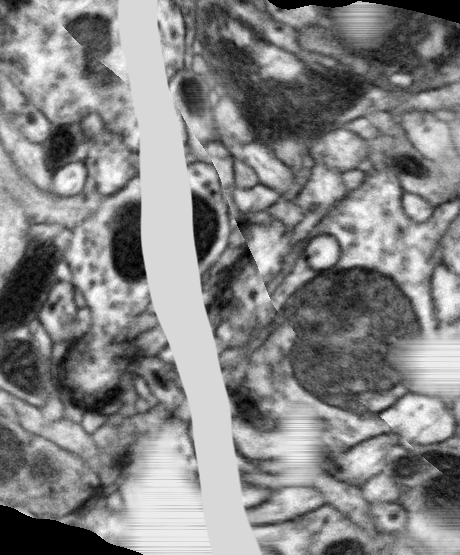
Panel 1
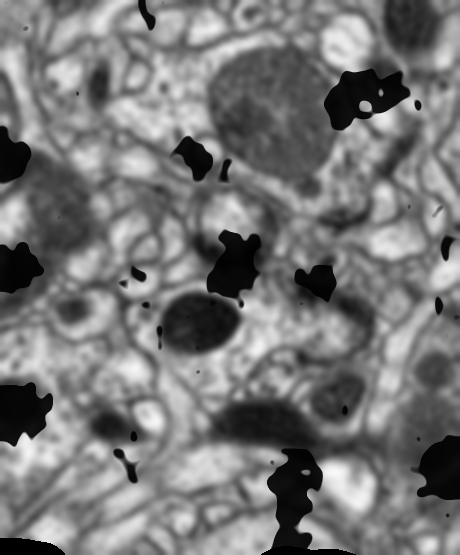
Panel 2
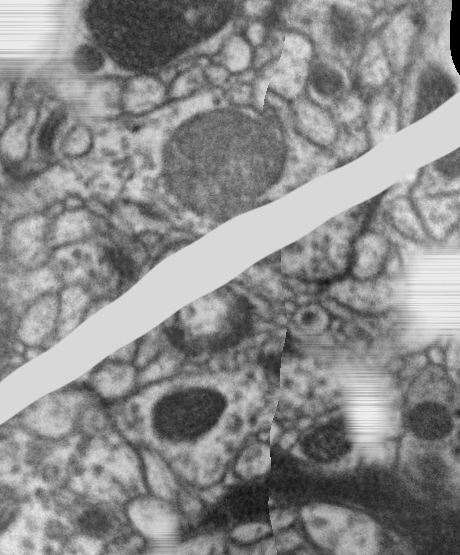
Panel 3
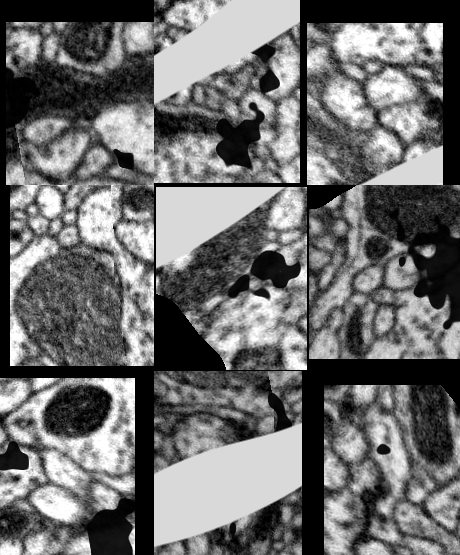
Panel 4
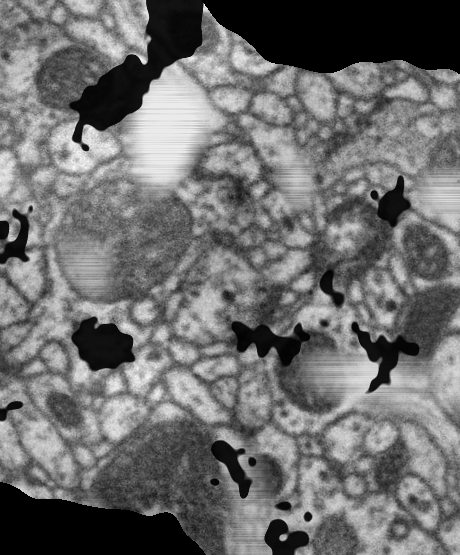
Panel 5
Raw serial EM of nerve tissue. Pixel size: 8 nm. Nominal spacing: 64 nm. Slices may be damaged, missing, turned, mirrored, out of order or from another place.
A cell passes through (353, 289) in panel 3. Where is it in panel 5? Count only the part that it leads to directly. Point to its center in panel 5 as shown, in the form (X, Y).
(278, 146)

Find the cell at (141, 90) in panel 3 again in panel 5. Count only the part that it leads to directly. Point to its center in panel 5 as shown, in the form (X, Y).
(26, 270)

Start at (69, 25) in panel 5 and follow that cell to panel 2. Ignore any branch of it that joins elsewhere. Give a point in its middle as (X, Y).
(449, 48)

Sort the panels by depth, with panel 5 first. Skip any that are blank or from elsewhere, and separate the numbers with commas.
5, 1, 2, 4, 3

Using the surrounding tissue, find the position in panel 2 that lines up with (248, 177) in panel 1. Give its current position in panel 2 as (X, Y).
(150, 245)

